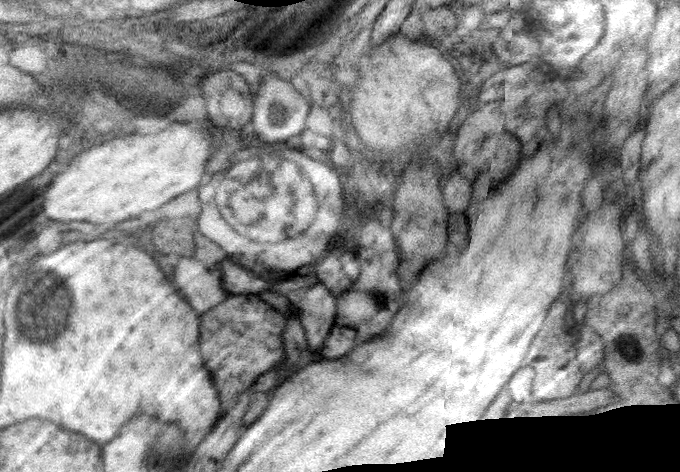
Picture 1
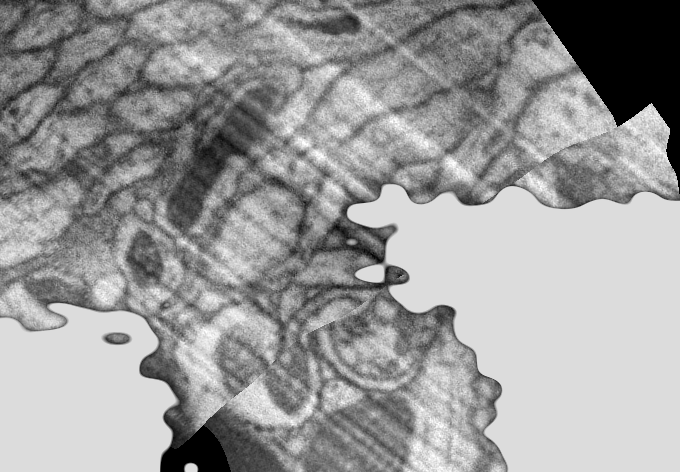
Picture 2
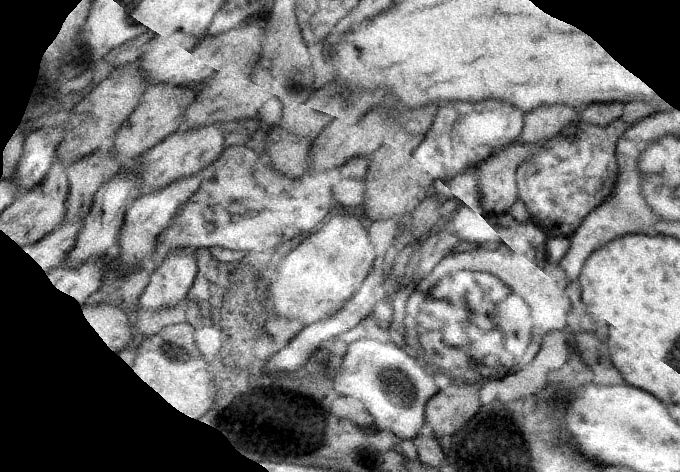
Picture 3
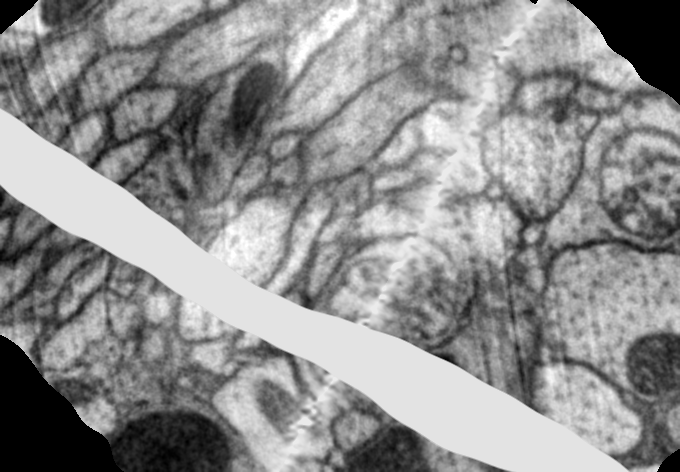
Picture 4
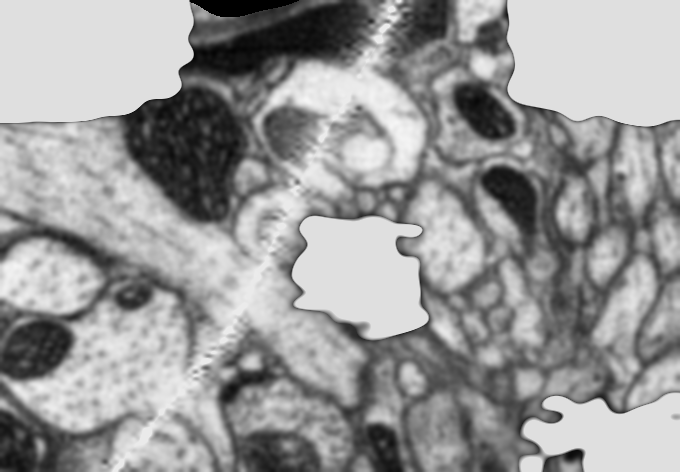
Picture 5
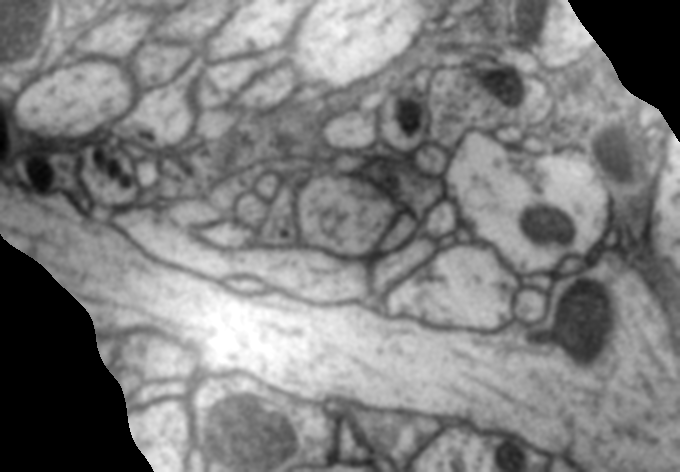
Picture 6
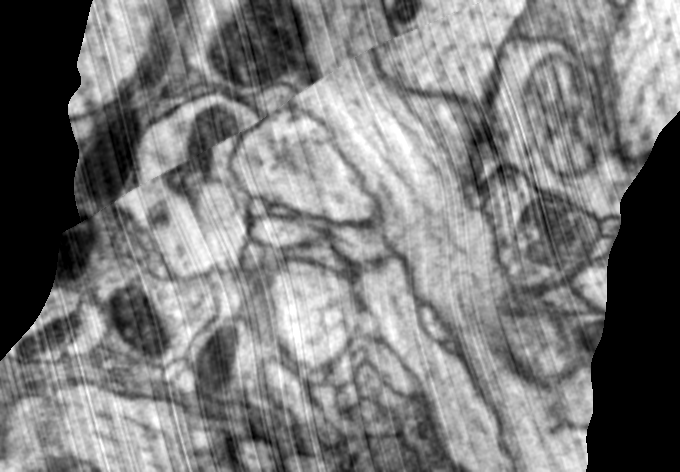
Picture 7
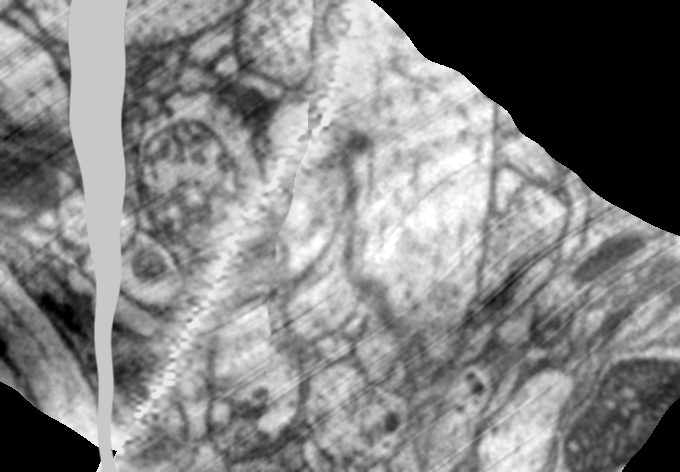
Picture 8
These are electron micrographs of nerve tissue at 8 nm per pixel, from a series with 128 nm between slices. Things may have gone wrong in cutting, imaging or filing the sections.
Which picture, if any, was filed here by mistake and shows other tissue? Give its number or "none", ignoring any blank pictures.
none

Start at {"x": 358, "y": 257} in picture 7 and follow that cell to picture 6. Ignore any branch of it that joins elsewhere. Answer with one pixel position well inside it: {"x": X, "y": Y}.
{"x": 390, "y": 269}

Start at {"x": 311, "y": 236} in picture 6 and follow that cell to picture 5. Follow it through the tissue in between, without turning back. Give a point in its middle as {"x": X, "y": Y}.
{"x": 445, "y": 250}

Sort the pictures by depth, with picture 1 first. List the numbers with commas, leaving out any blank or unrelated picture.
1, 8, 3, 4, 2, 5, 7, 6

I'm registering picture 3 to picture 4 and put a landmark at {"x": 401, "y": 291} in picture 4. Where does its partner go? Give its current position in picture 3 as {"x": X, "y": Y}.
{"x": 475, "y": 332}

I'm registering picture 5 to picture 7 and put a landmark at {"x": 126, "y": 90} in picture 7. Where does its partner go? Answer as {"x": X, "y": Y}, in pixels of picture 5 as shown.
{"x": 266, "y": 22}

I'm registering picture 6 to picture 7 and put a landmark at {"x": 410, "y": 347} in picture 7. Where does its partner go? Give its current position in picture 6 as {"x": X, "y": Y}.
{"x": 254, "y": 258}

